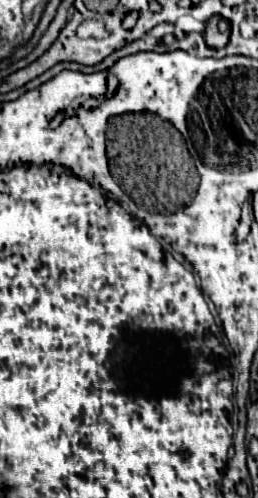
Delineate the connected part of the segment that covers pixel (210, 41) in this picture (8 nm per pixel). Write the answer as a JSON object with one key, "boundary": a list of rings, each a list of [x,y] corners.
{"boundary":[[[213,16],[213,18],[207,22],[205,34],[203,34],[207,46],[211,46],[211,48],[225,48],[227,42],[229,42],[229,36],[219,32],[219,22],[221,22],[221,16]]]}

